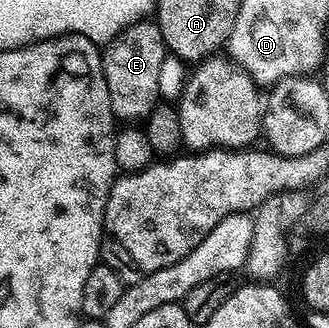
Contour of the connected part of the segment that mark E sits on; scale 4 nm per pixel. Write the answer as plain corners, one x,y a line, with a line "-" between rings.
137,21
128,25
110,43
105,44
102,51
102,68
104,81
108,81
108,101
112,101
112,113
118,121
142,121
158,106
160,96
160,65
167,54
166,42
160,33
157,22

